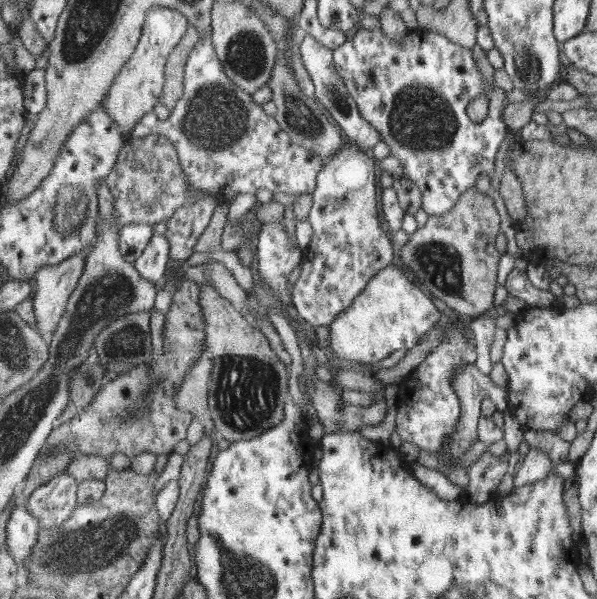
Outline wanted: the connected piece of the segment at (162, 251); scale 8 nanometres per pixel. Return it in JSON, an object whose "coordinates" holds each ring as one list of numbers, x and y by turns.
{"coordinates":[[155,234,141,257,137,258,135,266,145,279,162,284,171,264,170,255,170,243,166,236]]}

